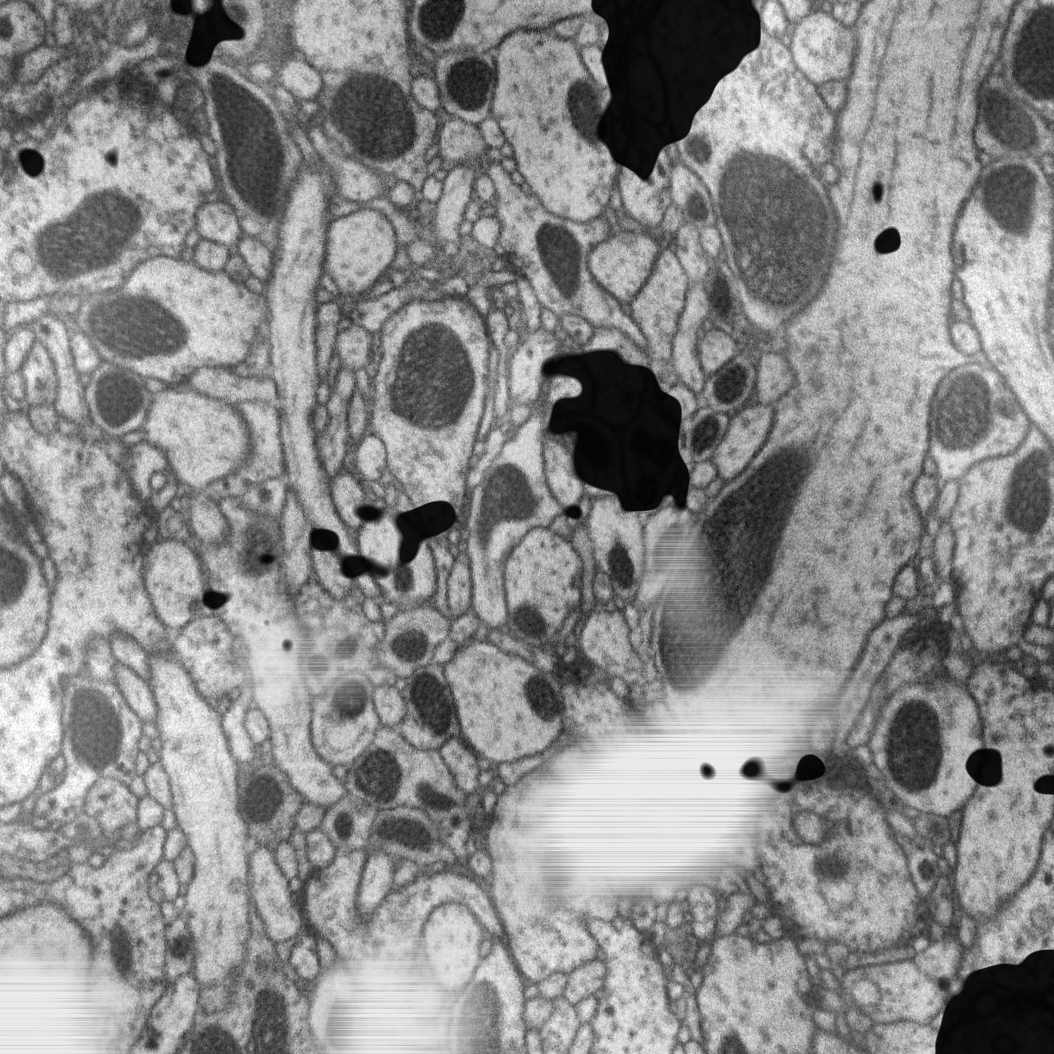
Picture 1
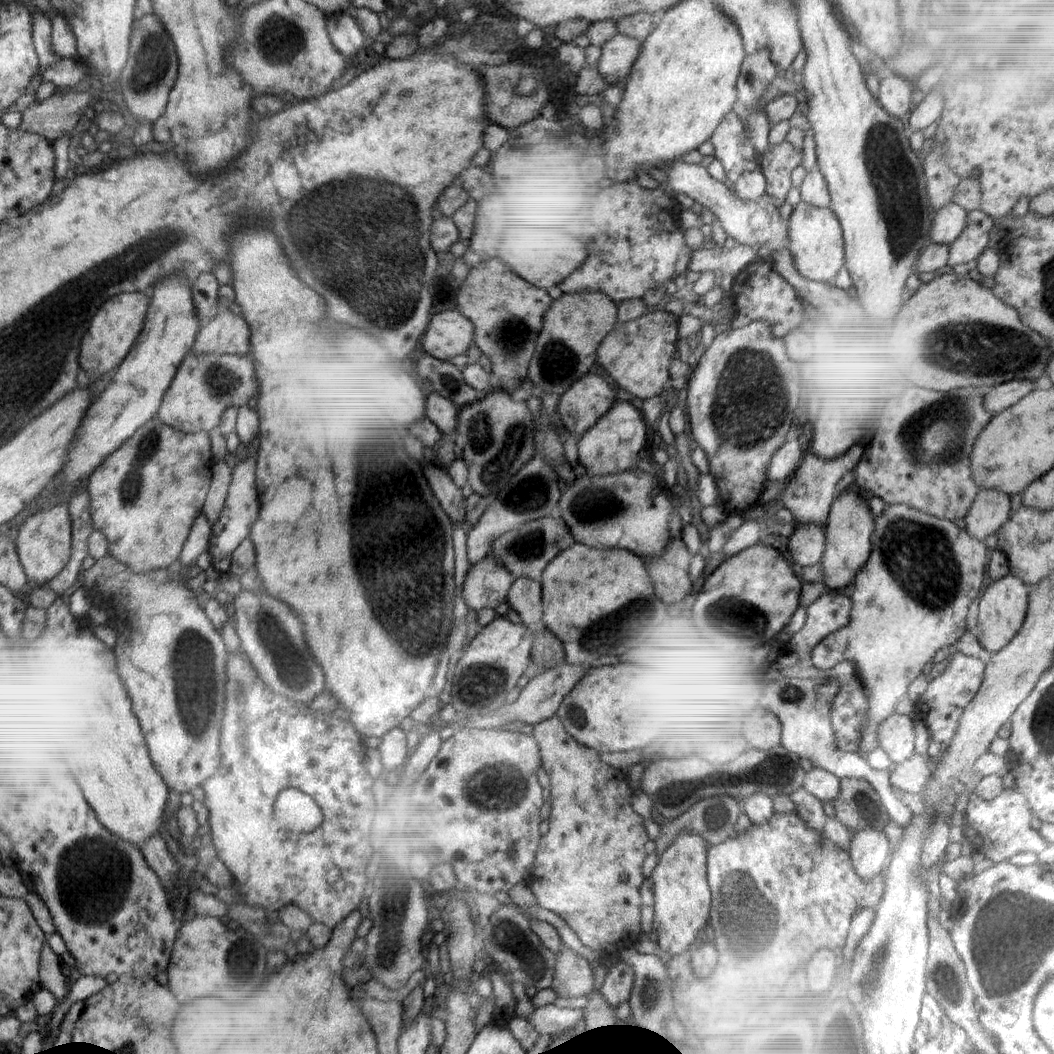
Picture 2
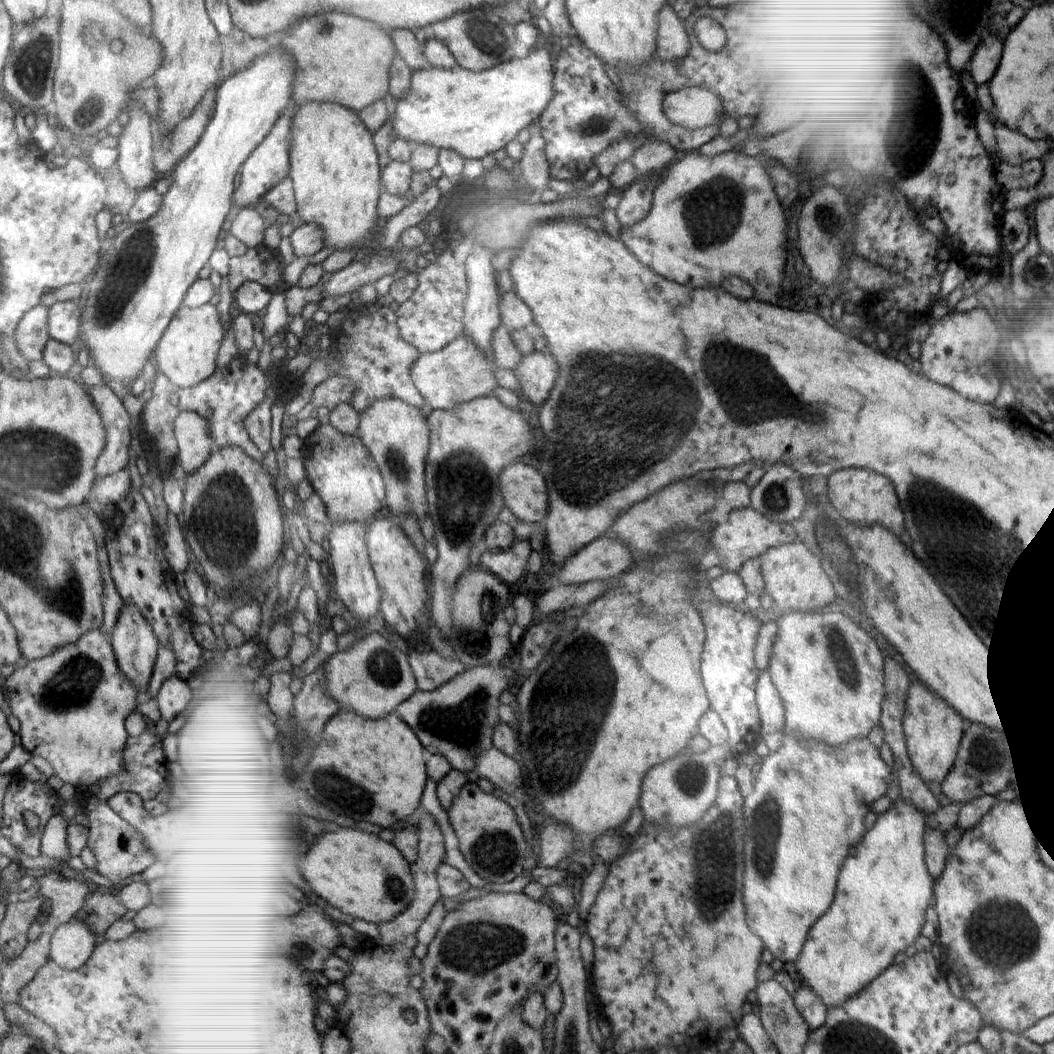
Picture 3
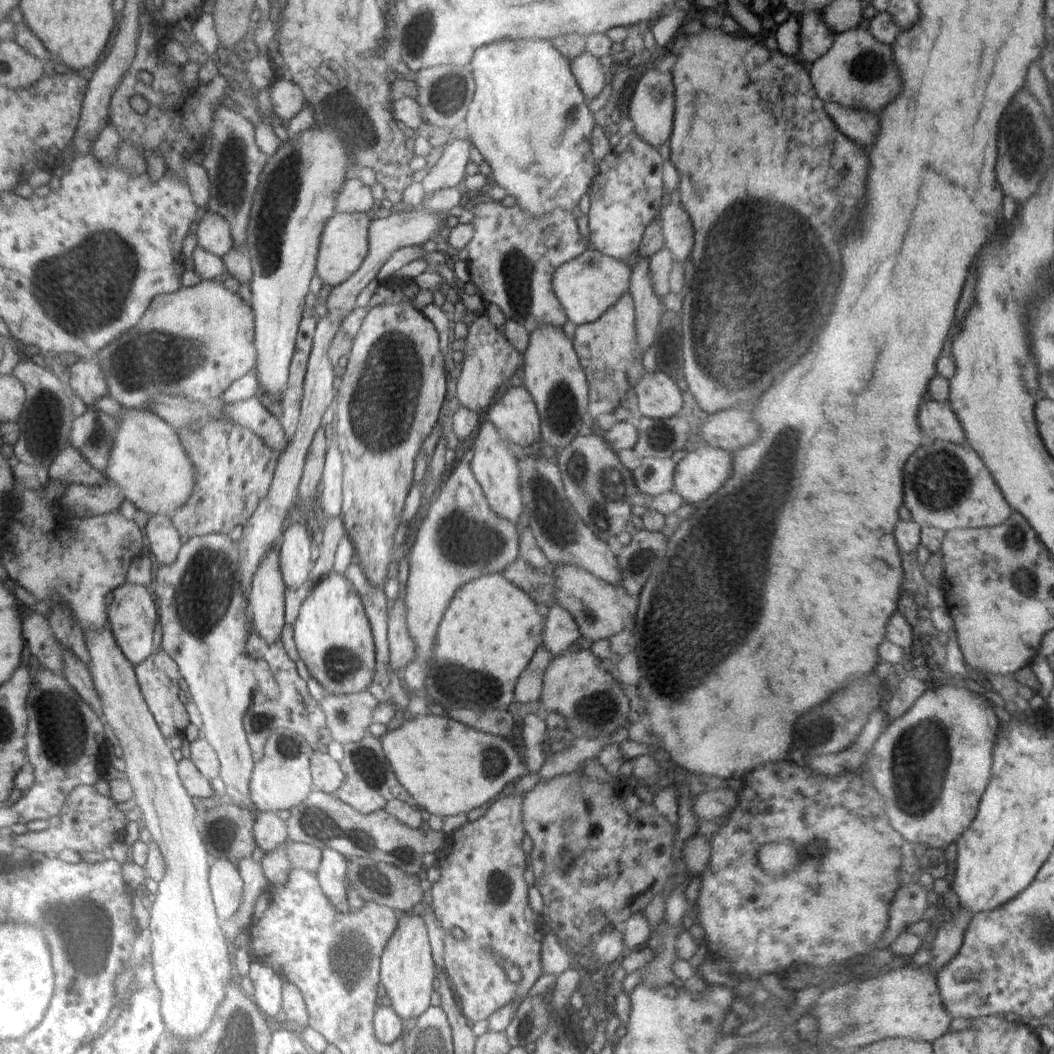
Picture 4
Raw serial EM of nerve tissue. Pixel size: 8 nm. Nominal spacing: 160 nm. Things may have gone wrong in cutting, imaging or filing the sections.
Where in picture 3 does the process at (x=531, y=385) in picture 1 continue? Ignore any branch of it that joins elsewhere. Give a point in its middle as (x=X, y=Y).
(x=345, y=475)

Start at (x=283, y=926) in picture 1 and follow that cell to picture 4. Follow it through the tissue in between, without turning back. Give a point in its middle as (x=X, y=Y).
(x=227, y=883)

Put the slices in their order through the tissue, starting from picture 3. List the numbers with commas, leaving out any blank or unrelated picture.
3, 2, 4, 1

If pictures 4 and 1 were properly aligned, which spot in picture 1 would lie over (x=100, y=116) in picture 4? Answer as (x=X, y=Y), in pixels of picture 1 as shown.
(x=100, y=75)

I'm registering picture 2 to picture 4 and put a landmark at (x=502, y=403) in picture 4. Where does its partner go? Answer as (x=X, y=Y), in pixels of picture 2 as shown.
(x=616, y=392)

